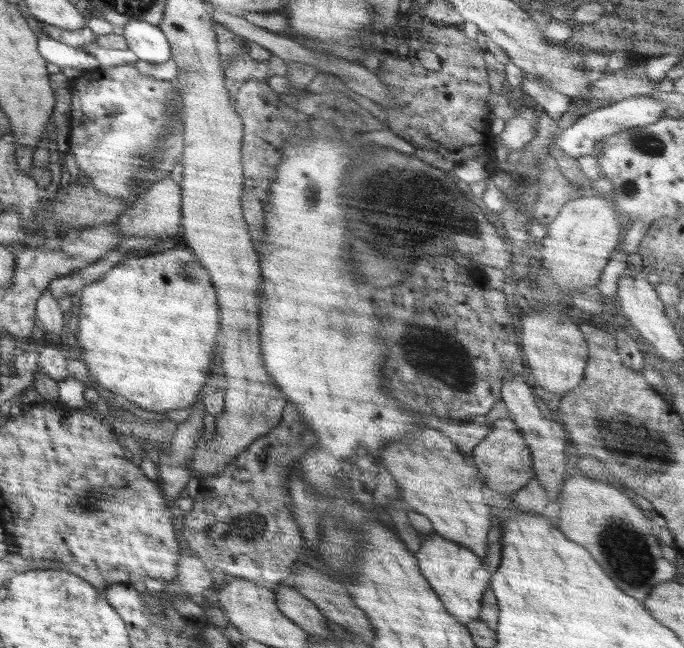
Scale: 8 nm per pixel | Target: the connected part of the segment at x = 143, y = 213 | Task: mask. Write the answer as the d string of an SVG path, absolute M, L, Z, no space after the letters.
M169 175L141 193L132 205L117 217L118 233L126 239L132 236L169 239L179 232L182 220L181 185L174 182Z

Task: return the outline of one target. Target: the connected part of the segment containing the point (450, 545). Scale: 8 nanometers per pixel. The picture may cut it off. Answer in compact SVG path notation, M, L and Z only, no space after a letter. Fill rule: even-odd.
M436 532L430 538L424 538L416 551L420 572L440 597L445 609L462 624L479 618L481 598L490 585L491 574L476 555L457 542L444 540Z

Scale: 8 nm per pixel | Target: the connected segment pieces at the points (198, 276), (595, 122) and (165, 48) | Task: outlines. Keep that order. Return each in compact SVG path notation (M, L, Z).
M173 248L166 250L162 254L152 254L152 256L133 257L127 255L116 266L113 266L106 274L103 274L96 282L91 282L78 292L80 298L80 311L78 314L77 340L81 346L83 359L87 367L95 378L96 382L101 384L104 389L114 393L119 399L128 399L130 403L136 406L157 413L165 413L170 410L190 408L197 399L197 394L205 385L211 372L213 363L213 352L215 346L221 342L220 310L217 301L217 294L211 281L209 272L197 260L197 256L192 254L192 249Z
M635 94L628 96L611 105L597 108L585 115L578 114L576 122L559 133L554 138L554 142L564 152L565 156L569 156L571 160L584 155L592 155L596 144L600 145L609 136L618 134L623 130L654 123L662 118L666 109L668 109L667 106L659 98L654 98L651 95Z
M132 20L128 22L123 28L121 34L126 40L129 49L136 54L139 60L146 61L147 63L160 64L166 62L171 57L171 48L167 41L166 35L158 28L148 22L142 20Z

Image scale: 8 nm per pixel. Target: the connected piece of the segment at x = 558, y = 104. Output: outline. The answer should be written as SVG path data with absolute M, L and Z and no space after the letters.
M524 78L521 85L521 94L532 100L533 104L540 105L544 112L558 122L562 114L569 110L570 97L549 88L542 89L533 78Z

